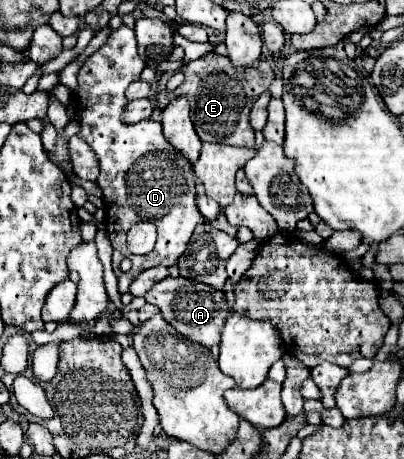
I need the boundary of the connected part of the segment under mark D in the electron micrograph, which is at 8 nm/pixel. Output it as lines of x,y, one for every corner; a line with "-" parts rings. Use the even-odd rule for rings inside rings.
120,26
112,32
102,48
84,60
78,72
78,88
74,94
76,118
80,124
78,136
88,142
92,152
100,162
100,176
96,184
104,194
104,212
106,212
106,232
112,242
112,266
118,280
134,280
140,272
152,266
174,266
196,228
198,222
204,222
198,216
196,206
196,176
192,162
184,158
182,152
176,152
172,144
162,134
162,124
154,120
142,120
138,124
124,124
120,116
128,104
126,88
140,80
144,62
136,52
136,34
128,26
-
150,220
158,226
156,248
146,256
136,256
126,248
126,232
142,222
-
124,258
132,260
128,272
120,270

